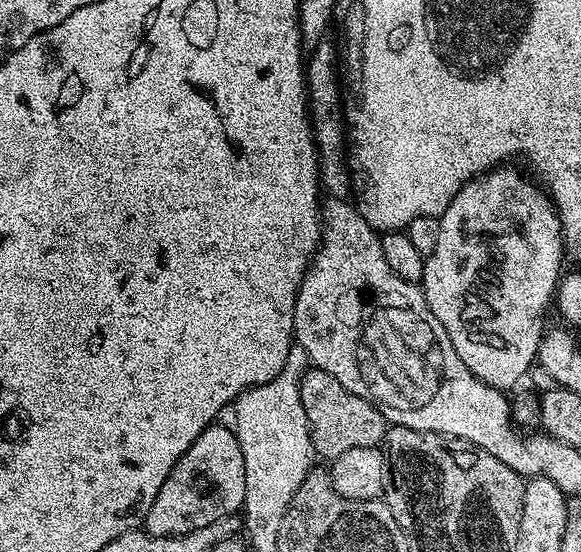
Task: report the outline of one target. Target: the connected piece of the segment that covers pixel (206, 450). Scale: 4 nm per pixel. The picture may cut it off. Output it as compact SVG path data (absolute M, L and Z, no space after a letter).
M217 422L210 425L188 446L188 450L172 466L172 474L164 478L152 510L144 521L145 531L152 536L179 536L204 526L212 526L225 516L235 515L244 502L244 454L240 454L238 435Z

